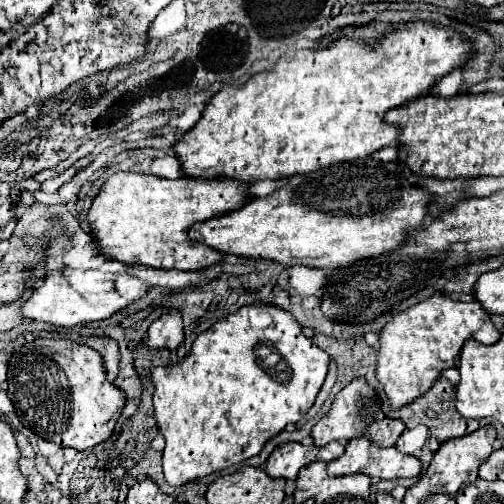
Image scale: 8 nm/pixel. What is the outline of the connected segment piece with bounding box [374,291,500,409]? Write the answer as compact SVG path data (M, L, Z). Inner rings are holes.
M436 291L432 297L396 313L384 325L384 329L378 333L378 359L374 373L384 387L388 403L398 409L420 397L420 393L428 391L442 369L454 367L454 357L460 353L466 339L492 345L498 337L500 331L492 325L490 315L476 299L456 301L450 295Z

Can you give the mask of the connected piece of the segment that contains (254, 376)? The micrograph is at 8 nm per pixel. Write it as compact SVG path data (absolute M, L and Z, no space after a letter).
M248 305L216 321L206 333L200 333L190 353L176 365L158 365L150 369L154 381L154 419L158 431L166 439L162 457L164 477L172 487L184 485L214 471L238 465L258 455L264 443L280 433L286 423L300 421L324 383L328 371L328 353L314 345L304 333L292 313L268 305L272 323L266 329L252 329L248 323Z

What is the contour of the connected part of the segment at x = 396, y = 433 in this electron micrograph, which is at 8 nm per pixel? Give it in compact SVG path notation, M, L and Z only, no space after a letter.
M352 381L352 385L346 385L336 395L330 411L312 427L312 439L318 447L330 441L350 441L354 437L366 437L380 447L392 447L404 429L406 427L400 419L390 419L382 413L374 391L368 385L364 385L364 381Z

